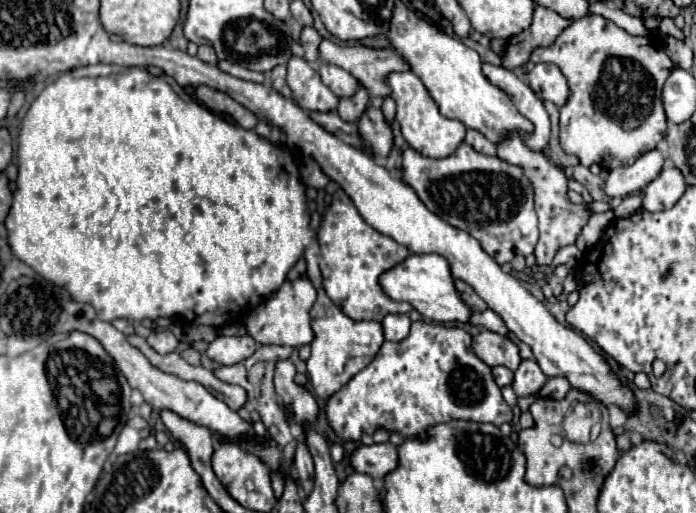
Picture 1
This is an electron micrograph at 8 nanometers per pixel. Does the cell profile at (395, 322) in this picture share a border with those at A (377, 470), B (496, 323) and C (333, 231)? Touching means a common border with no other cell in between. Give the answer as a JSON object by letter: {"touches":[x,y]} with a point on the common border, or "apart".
{"A":"apart","B":"apart","C":{"touches":[394,313]}}

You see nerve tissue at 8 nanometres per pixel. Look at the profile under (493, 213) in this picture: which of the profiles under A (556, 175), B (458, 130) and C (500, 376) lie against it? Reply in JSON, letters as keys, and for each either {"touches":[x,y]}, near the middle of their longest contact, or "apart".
{"A":{"touches":[533,195]},"B":{"touches":[433,157]},"C":"apart"}

